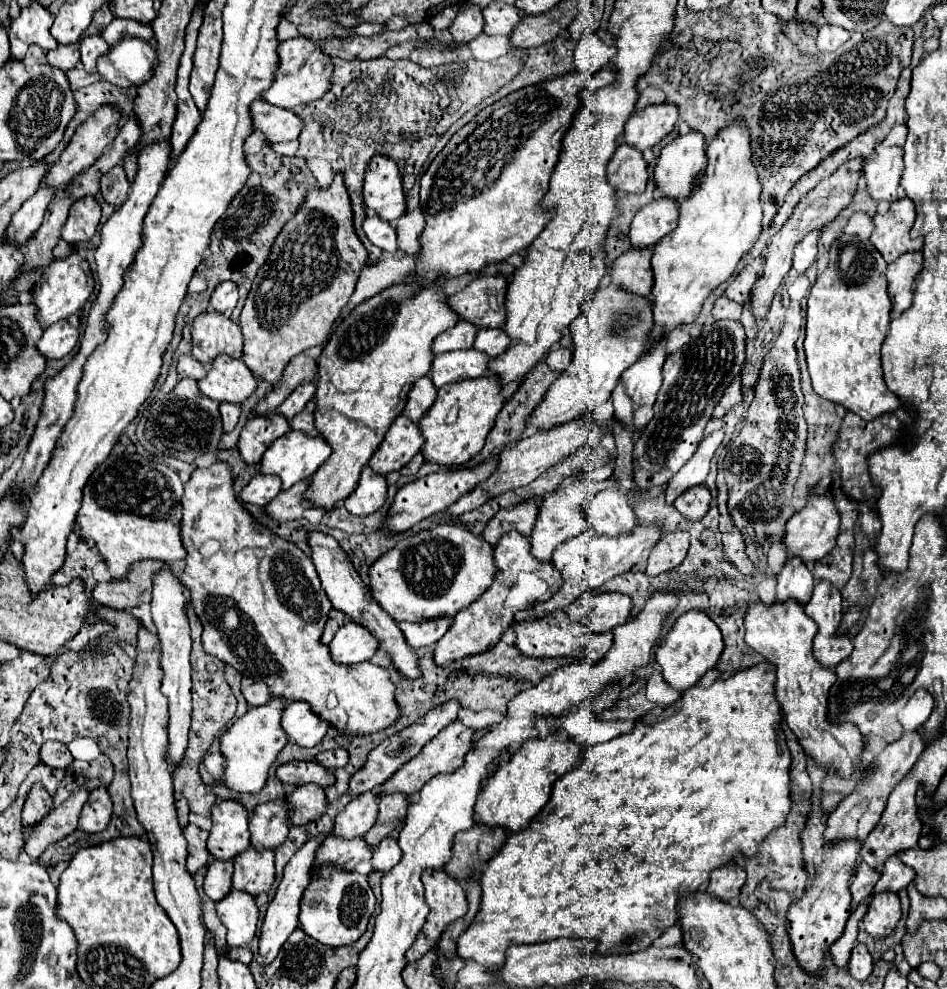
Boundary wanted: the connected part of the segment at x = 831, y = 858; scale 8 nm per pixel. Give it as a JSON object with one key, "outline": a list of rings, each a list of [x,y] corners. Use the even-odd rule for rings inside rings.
{"outline":[[[842,841],[828,849],[818,859],[816,865],[816,877],[812,883],[812,889],[806,891],[806,895],[792,903],[788,911],[786,929],[792,939],[792,949],[798,959],[798,963],[806,971],[820,971],[822,969],[822,955],[828,951],[828,947],[842,935],[844,925],[852,913],[850,909],[850,871],[854,869],[854,861],[858,855],[860,845],[856,841]]]}

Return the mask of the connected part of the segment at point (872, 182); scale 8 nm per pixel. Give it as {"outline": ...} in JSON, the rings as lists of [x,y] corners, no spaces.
{"outline":[[[876,145],[874,155],[864,165],[868,179],[868,193],[876,201],[892,203],[896,201],[896,193],[900,187],[900,177],[904,171],[904,153],[900,147]]]}

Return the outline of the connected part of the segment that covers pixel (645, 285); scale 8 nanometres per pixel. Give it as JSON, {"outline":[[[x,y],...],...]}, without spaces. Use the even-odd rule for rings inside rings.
{"outline":[[[628,249],[612,267],[612,283],[632,293],[650,297],[652,293],[652,249]]]}

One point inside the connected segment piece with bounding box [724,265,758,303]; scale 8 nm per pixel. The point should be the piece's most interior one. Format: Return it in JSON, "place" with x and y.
{"place":[739,290]}

